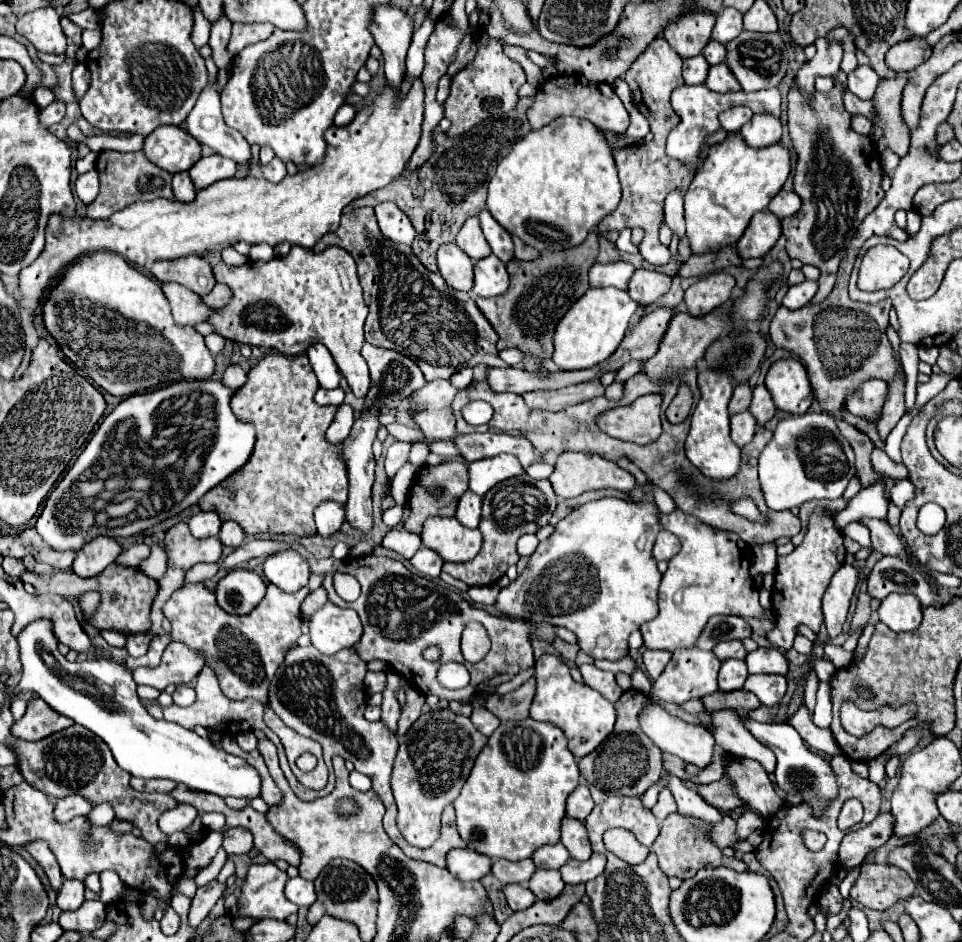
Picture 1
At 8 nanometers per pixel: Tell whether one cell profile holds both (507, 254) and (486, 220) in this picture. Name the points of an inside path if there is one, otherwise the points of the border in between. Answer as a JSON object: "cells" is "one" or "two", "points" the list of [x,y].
{"cells":"one","points":[[504,255],[489,233]]}

